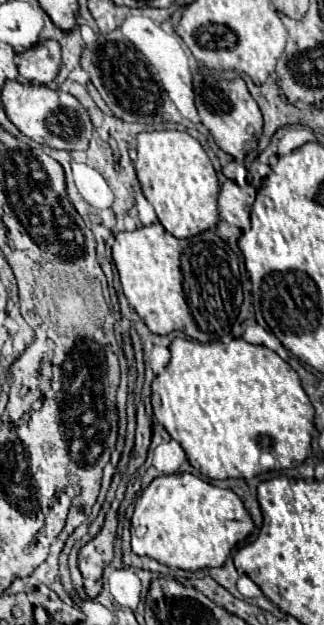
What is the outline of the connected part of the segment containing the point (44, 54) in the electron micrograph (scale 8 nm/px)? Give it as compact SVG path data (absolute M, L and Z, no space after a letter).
M54 40L40 42L18 56L18 72L34 84L50 84L60 66L60 46Z

